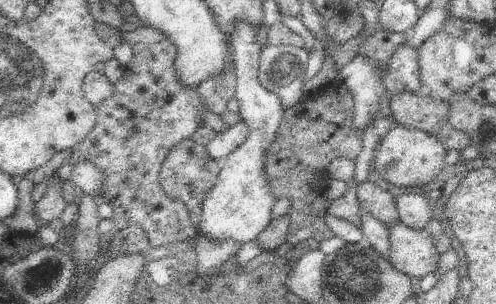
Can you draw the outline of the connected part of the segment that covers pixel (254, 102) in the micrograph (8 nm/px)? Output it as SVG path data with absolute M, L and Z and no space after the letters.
M234 22L231 38L235 74L235 97L239 103L239 115L248 124L248 139L223 161L216 185L206 194L202 204L199 231L214 240L236 240L244 245L255 239L272 221L272 208L277 202L272 186L264 176L265 153L276 140L284 113L276 93L266 91L258 81L260 56L264 48L258 41L258 26L250 22Z

